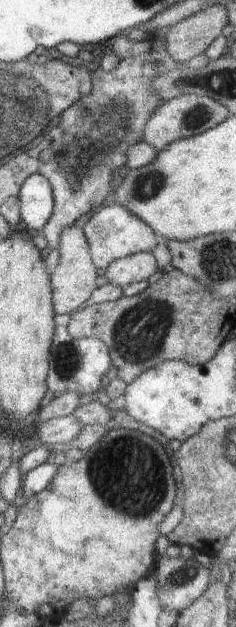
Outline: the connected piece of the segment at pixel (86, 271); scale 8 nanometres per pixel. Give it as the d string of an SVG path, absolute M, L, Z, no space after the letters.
M75 223L65 227L59 237L57 247L60 260L53 273L50 275L50 285L53 307L55 314L72 314L77 309L81 309L96 288L97 268L93 265L91 251L87 245L87 237L83 228L79 228Z

